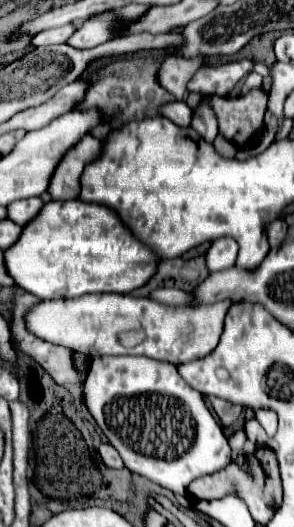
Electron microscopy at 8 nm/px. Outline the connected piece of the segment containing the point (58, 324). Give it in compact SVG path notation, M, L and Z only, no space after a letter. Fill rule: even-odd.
M84 294L72 300L42 300L24 314L24 324L36 338L66 346L88 358L140 354L178 366L202 358L218 346L228 306L228 300L220 300L212 306L164 306L150 298L132 298L124 294ZM122 332L140 334L136 346L122 346L118 340Z

